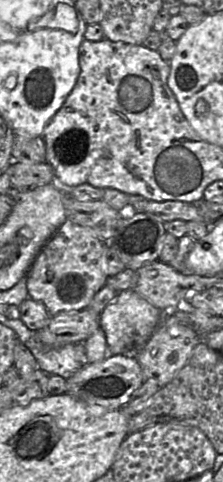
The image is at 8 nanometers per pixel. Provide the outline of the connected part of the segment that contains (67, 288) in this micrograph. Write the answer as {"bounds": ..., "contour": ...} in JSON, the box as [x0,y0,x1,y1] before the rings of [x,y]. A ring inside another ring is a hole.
{"bounds":[27,221,107,316],"contour":[[[66,221],[44,245],[27,272],[27,290],[29,298],[41,302],[50,316],[86,309],[94,295],[106,285],[105,252],[107,242],[99,239],[90,228]]]}

